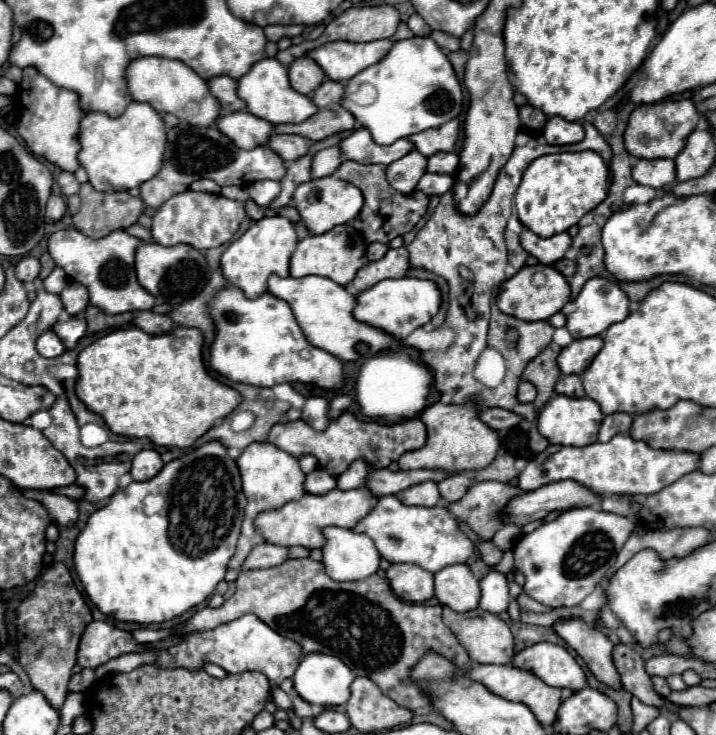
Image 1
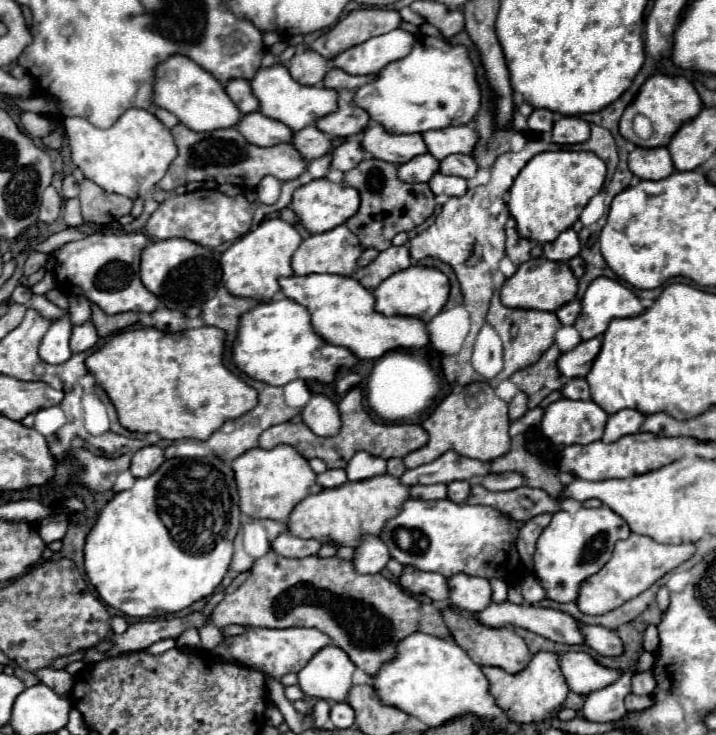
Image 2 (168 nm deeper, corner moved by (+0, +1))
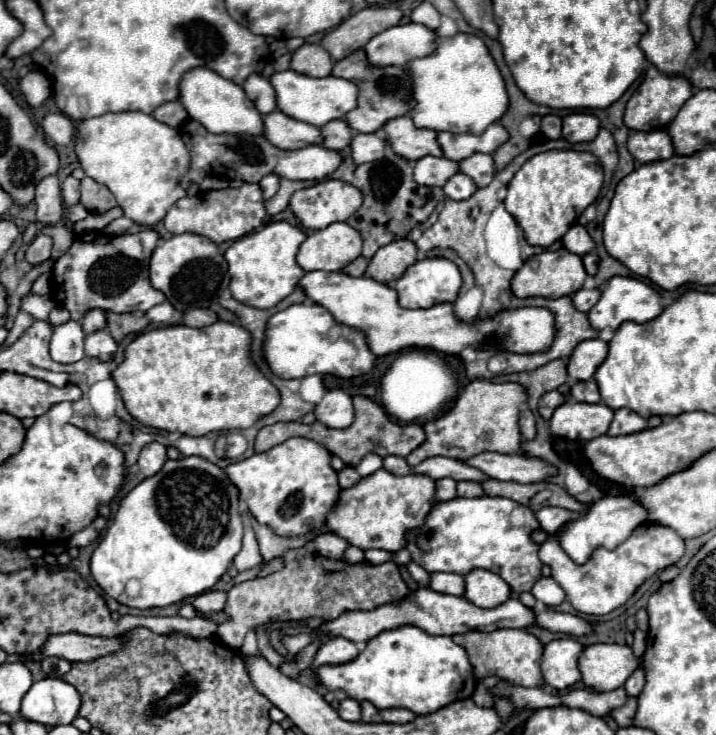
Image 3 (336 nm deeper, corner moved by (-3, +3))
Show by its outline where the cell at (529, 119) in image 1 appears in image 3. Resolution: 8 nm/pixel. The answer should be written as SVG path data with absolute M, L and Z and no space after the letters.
M549 114L549 116L543 116L541 120L541 130L545 132L545 136L557 140L561 138L561 118L555 116L555 114Z

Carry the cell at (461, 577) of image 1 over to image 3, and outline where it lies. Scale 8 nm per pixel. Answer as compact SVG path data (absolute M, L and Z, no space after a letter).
M471 570L465 576L465 598L479 608L495 608L509 596L511 588L489 570Z

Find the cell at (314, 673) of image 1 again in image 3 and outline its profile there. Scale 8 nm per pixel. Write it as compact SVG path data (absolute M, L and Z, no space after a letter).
M331 638L325 644L321 644L321 648L315 654L315 660L311 664L311 670L319 670L321 666L335 666L335 664L345 664L345 662L353 662L353 658L357 658L359 648L355 646L355 642L347 640L347 638Z

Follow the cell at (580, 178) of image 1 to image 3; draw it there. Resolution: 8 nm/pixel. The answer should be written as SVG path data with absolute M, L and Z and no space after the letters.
M549 150L529 158L509 182L509 194L503 200L509 214L521 226L531 246L551 246L569 226L593 204L603 186L603 166L591 152Z

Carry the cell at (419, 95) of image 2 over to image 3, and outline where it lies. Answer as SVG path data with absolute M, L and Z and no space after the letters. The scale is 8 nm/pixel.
M455 34L451 38L437 38L435 40L435 52L427 54L425 58L415 58L407 64L405 70L409 70L409 78L413 78L413 94L409 100L415 102L411 110L413 124L417 128L429 128L435 132L455 132L455 134L481 134L489 124L497 122L509 106L507 90L501 78L501 72L497 70L487 46L483 40L475 34Z

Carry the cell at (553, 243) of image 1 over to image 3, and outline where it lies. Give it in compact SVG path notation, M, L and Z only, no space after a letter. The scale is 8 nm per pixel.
M573 224L573 226L567 230L567 234L561 238L561 242L563 242L563 246L565 246L569 252L579 254L579 256L583 256L583 254L587 254L587 252L591 252L591 250L595 248L591 236L587 234L587 230L585 230L581 224Z

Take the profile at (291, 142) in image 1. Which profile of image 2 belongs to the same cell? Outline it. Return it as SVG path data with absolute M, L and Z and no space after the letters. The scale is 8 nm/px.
M306 126L300 132L296 132L292 144L298 148L298 152L306 160L320 158L320 156L324 156L324 154L328 154L332 150L330 136L324 134L324 132L320 132L316 126Z

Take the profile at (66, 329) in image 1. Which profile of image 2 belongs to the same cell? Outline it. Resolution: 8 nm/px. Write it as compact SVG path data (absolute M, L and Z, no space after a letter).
M86 322L82 326L74 326L72 338L70 338L70 348L74 354L94 348L96 342L98 342L98 334L96 334L96 328L92 322Z

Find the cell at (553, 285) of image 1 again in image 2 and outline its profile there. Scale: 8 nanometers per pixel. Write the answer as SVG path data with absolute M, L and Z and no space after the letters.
M540 256L518 266L516 274L504 282L500 298L502 304L506 304L508 308L534 308L534 310L554 312L562 304L574 300L576 290L578 290L578 280L572 274L568 262L552 262Z

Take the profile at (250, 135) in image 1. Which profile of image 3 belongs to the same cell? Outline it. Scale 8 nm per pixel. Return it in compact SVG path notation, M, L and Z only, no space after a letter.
M279 110L265 114L263 124L265 124L263 136L269 138L269 142L281 150L295 150L321 142L321 134L317 126L293 120Z

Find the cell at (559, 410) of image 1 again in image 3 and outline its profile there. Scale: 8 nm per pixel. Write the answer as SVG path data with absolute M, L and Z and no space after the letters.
M565 402L555 408L551 416L551 430L555 436L587 442L601 434L607 434L611 420L613 410L601 402Z

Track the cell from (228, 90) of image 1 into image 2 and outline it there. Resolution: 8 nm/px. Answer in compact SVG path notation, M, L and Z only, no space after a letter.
M230 80L230 84L226 84L226 92L244 114L256 112L260 106L260 102L254 96L248 80Z

